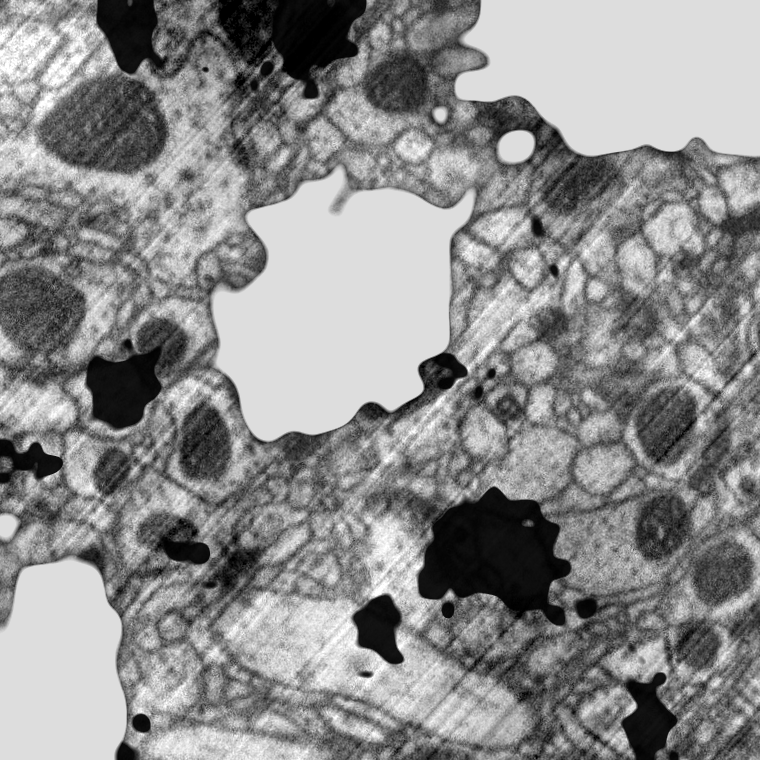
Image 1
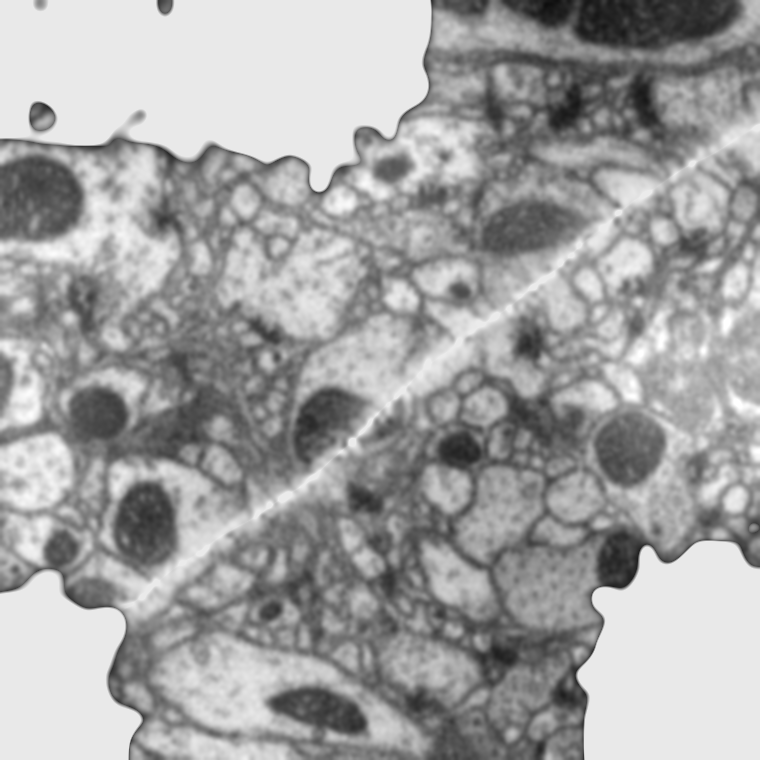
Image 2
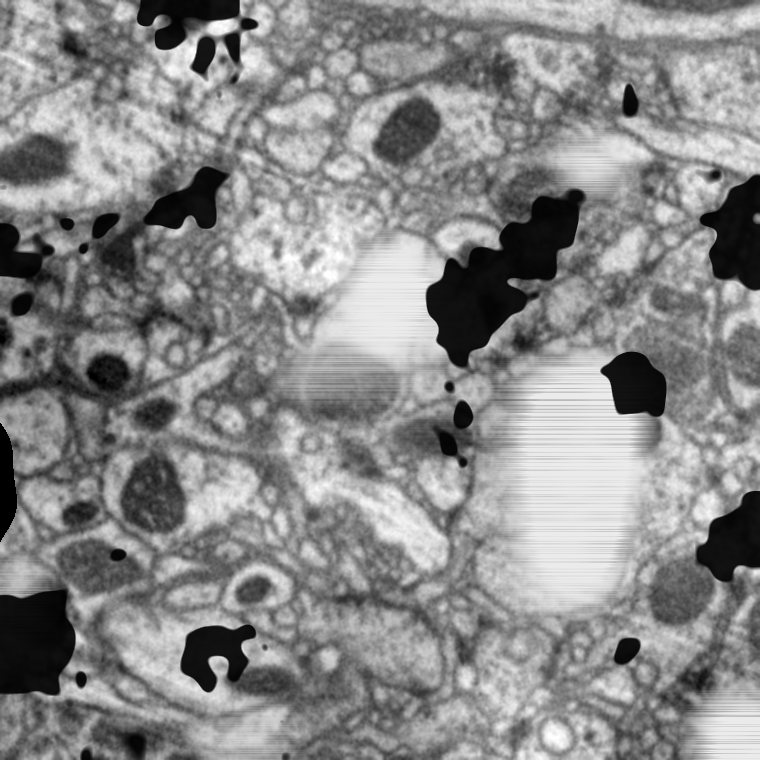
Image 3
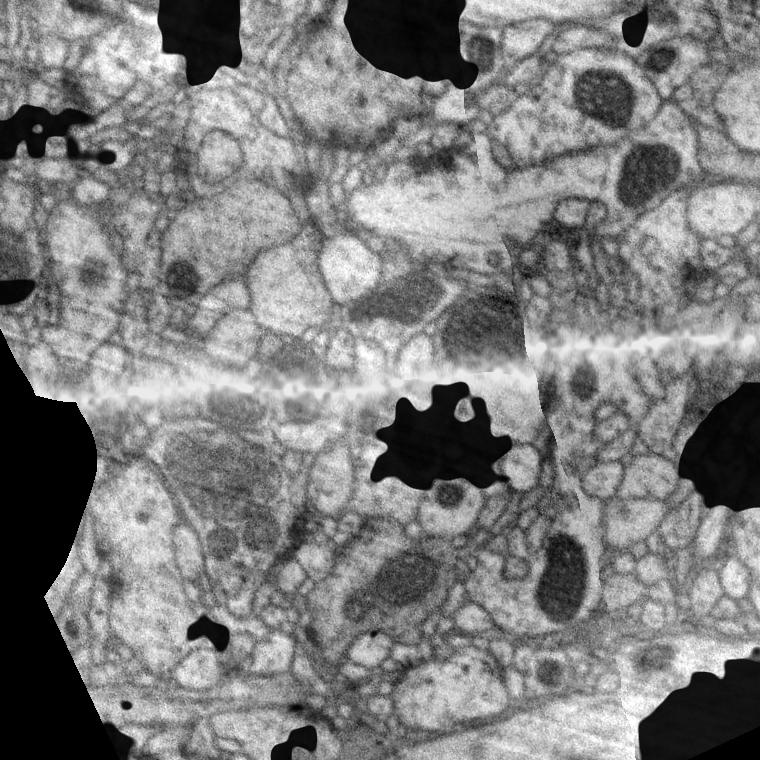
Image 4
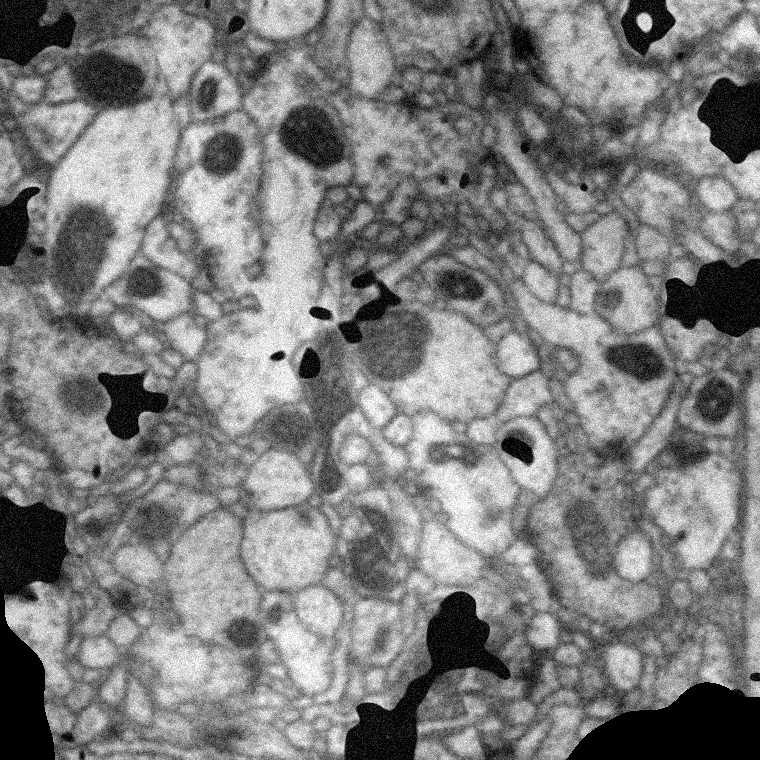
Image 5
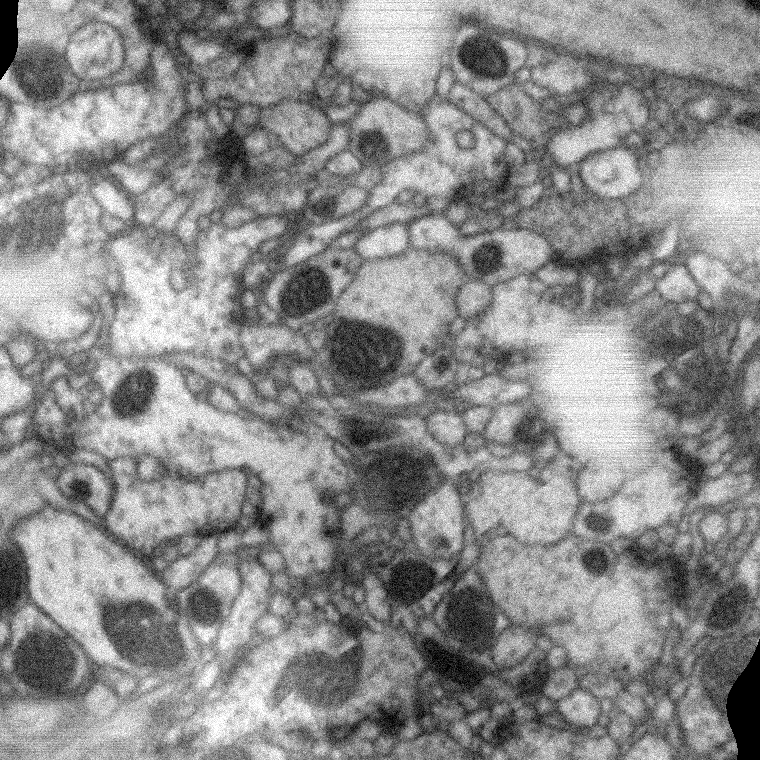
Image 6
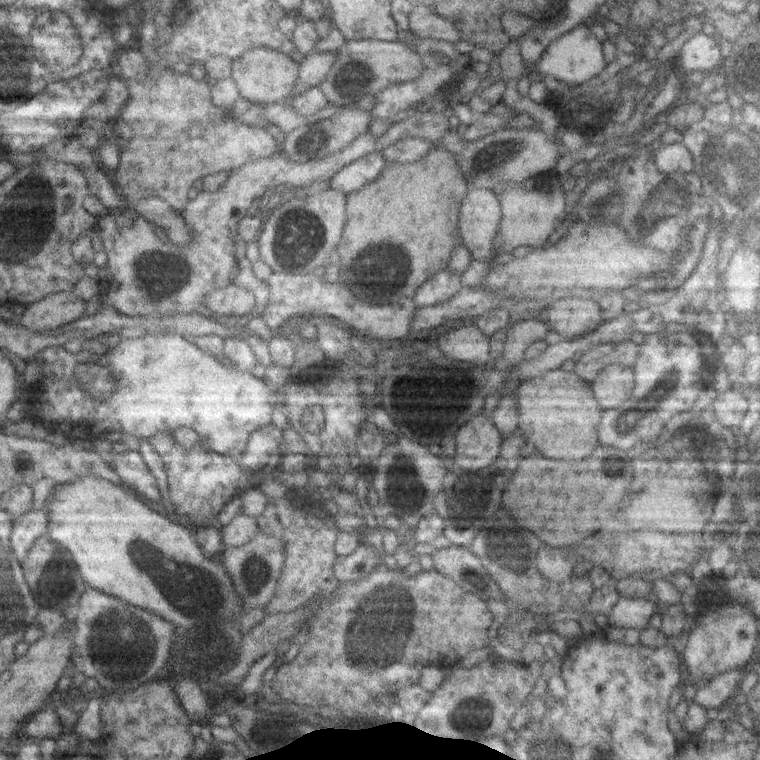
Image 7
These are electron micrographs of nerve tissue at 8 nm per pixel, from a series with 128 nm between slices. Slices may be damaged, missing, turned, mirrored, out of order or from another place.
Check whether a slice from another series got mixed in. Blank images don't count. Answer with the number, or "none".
none

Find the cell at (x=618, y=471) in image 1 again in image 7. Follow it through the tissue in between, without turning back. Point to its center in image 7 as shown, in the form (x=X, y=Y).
(x=614, y=386)

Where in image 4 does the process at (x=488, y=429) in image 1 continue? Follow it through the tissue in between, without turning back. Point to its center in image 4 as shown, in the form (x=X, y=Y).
(x=350, y=269)

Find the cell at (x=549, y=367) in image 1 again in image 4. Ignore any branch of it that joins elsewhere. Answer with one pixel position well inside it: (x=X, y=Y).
(x=371, y=365)

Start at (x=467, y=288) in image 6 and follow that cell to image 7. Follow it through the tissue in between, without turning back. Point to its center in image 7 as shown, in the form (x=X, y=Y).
(x=480, y=216)

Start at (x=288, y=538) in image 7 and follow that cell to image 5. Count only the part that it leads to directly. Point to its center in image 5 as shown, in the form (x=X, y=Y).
(x=182, y=333)

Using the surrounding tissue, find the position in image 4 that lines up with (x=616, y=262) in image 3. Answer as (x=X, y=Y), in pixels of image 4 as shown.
(x=313, y=543)

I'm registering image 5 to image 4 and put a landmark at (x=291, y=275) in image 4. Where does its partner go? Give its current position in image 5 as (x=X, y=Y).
(x=275, y=531)

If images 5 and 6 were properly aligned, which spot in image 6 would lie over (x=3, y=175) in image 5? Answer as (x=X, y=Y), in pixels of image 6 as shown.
(x=75, y=709)

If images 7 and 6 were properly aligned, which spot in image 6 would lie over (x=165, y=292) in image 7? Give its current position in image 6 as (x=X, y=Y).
(x=159, y=322)

